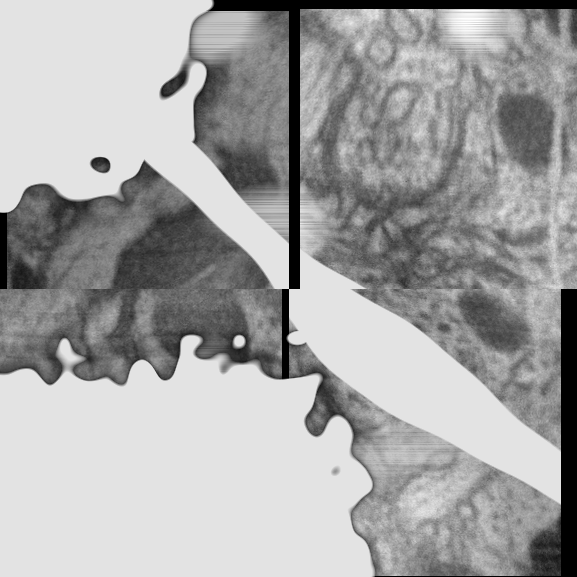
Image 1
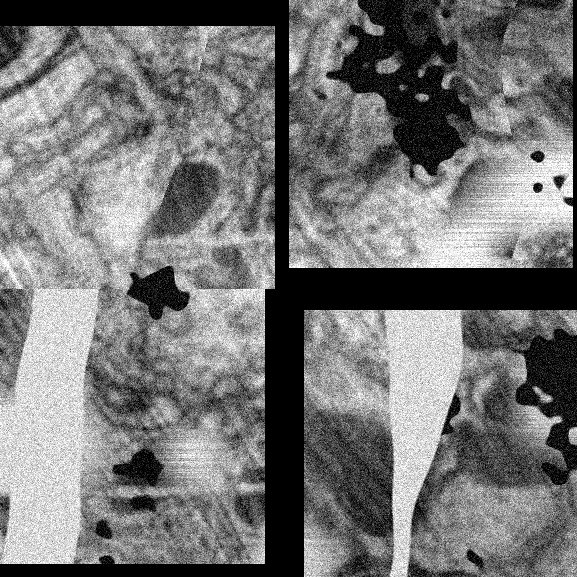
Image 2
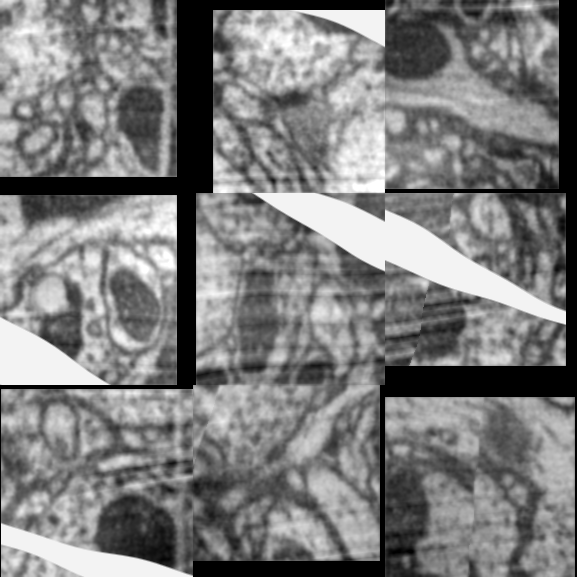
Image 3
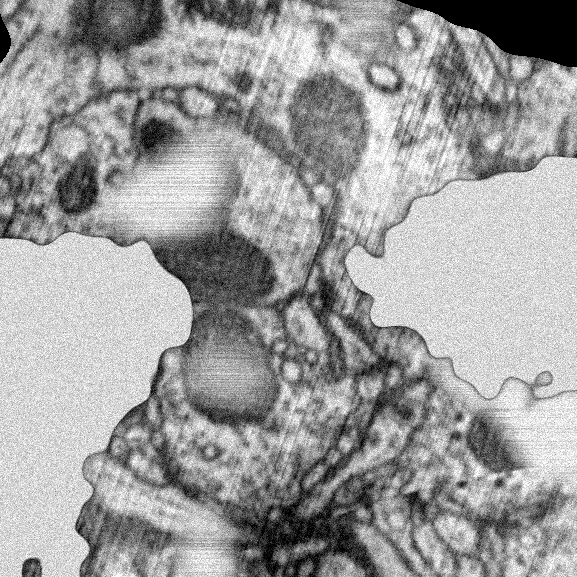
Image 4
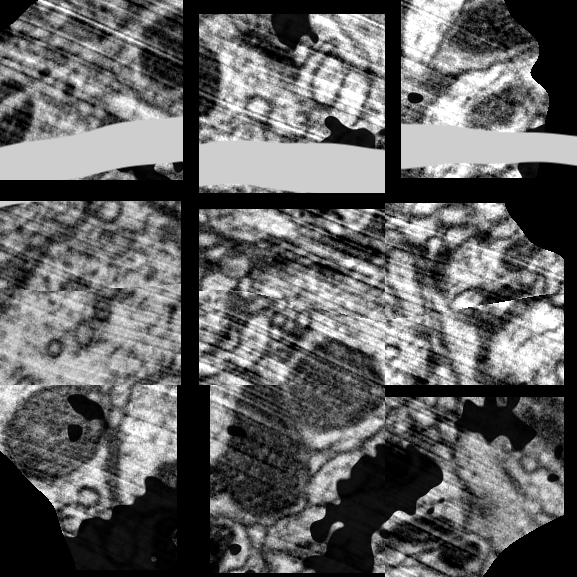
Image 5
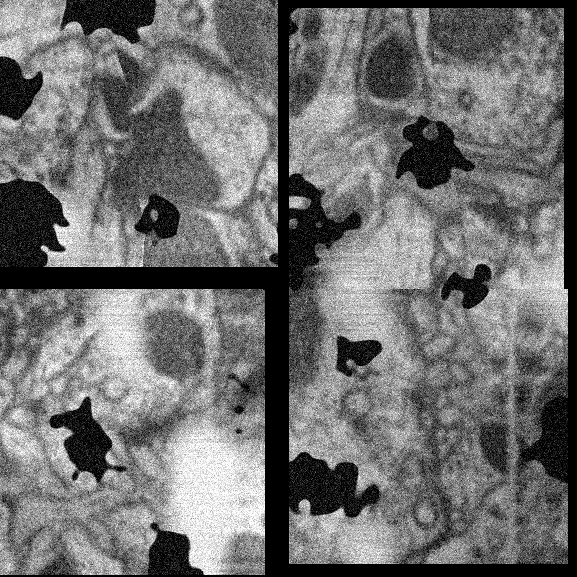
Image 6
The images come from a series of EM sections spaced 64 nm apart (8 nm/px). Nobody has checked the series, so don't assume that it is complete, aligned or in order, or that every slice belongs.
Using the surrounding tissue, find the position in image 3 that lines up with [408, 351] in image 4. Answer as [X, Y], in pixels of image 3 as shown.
[34, 458]

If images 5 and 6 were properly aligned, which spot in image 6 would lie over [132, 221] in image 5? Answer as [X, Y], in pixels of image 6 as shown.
[403, 528]

